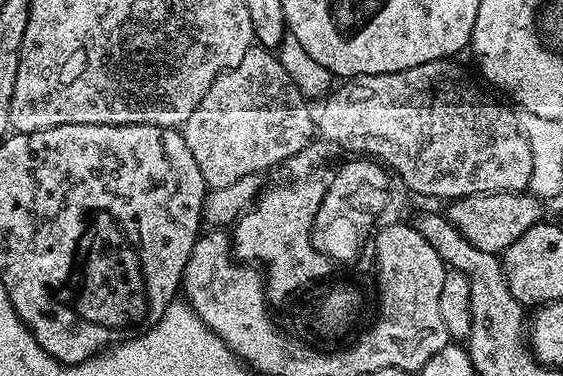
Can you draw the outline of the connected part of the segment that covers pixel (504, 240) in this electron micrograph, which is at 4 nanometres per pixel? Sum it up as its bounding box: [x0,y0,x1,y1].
[447,192,542,255]

